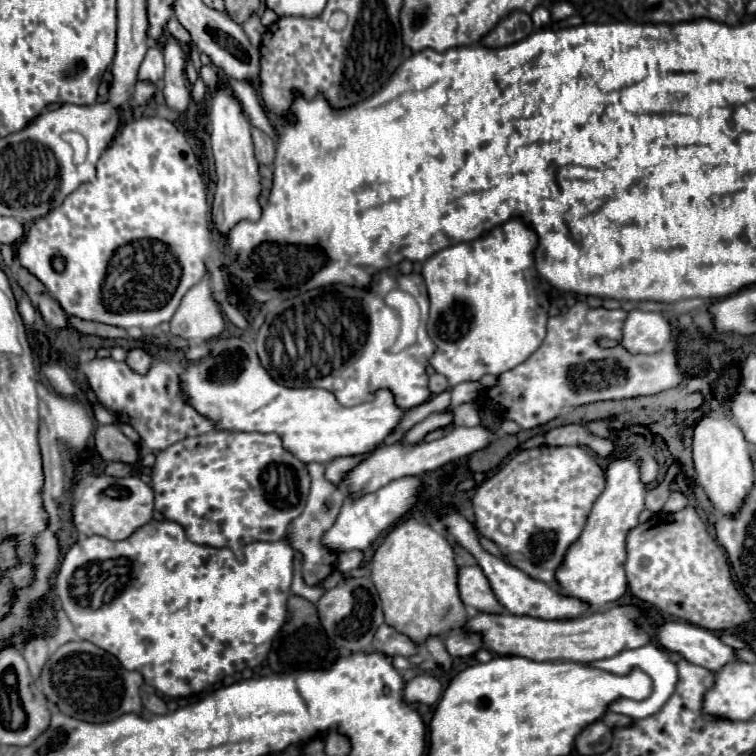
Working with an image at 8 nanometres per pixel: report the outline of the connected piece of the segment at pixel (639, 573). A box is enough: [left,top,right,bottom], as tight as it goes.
[626,507,752,631]

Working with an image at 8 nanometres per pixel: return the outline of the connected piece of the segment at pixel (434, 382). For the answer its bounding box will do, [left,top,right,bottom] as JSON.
[428,373,448,395]

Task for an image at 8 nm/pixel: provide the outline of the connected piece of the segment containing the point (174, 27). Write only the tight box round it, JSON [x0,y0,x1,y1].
[166,19,196,47]

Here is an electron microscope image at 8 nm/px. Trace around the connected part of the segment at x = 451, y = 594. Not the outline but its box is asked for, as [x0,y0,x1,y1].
[368,517,468,645]

